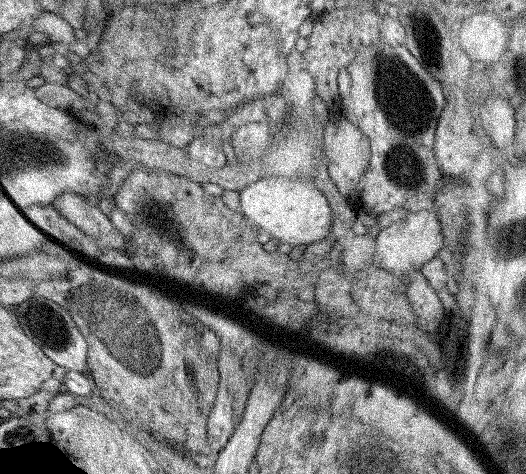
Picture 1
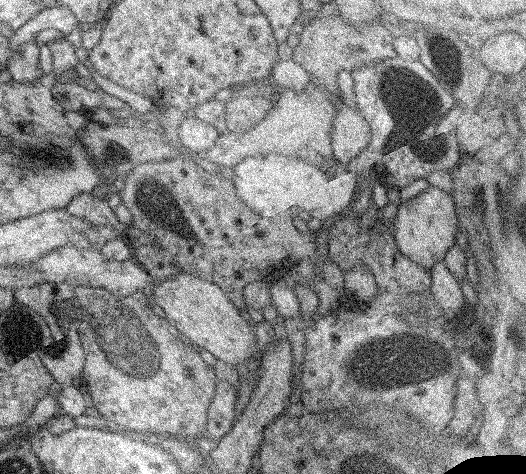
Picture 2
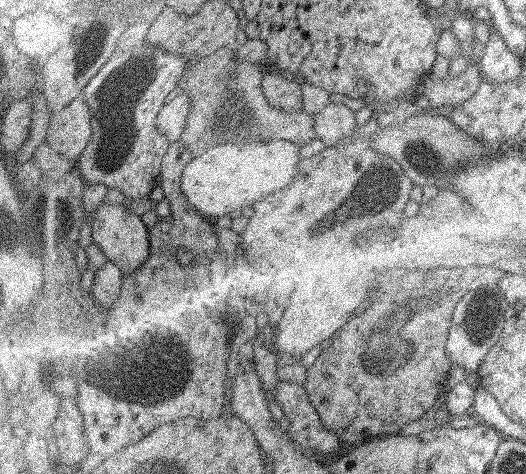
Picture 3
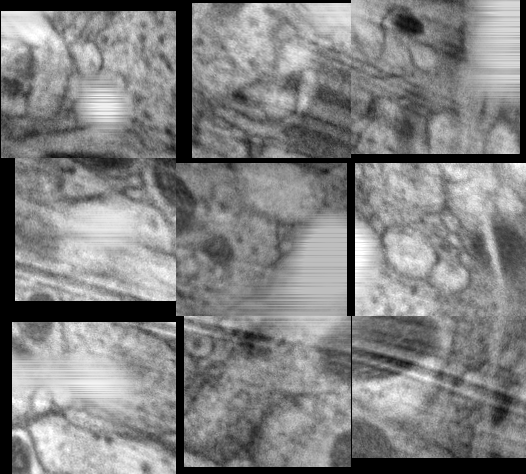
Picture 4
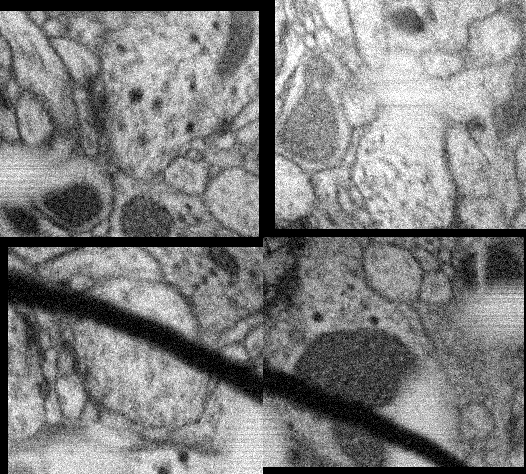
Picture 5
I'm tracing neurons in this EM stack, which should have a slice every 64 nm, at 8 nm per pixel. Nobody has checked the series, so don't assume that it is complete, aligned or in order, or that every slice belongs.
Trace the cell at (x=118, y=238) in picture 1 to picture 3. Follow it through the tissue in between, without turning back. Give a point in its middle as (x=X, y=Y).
(x=446, y=203)

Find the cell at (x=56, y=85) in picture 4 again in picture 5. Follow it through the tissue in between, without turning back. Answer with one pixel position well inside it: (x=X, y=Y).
(x=34, y=123)

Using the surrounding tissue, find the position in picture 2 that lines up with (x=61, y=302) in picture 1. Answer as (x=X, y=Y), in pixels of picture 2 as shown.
(x=42, y=313)

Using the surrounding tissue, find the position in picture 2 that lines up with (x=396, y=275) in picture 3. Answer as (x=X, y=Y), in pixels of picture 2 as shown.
(x=102, y=295)

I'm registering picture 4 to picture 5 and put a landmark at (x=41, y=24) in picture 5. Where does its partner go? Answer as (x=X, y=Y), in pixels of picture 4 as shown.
(x=61, y=31)

